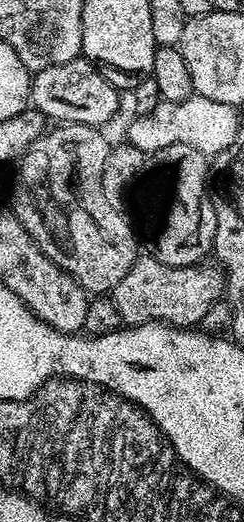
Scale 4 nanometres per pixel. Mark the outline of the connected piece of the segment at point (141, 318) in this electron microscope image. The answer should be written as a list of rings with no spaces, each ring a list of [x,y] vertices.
[[[142,254],[131,269],[127,269],[127,277],[123,277],[111,292],[122,324],[138,327],[144,323],[167,323],[171,327],[196,328],[203,313],[207,313],[211,305],[222,302],[225,289],[222,272],[216,266],[205,266],[172,267],[163,265],[163,261],[152,254]]]

